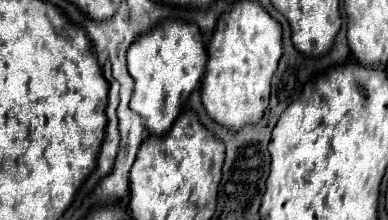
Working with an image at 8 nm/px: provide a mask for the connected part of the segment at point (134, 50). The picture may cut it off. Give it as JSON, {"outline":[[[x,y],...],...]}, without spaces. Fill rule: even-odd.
{"outline":[[[165,20],[153,30],[141,34],[127,50],[129,74],[135,80],[131,110],[137,112],[151,134],[163,134],[171,128],[175,116],[183,110],[189,94],[201,82],[207,52],[201,32],[195,24],[183,20]]]}

